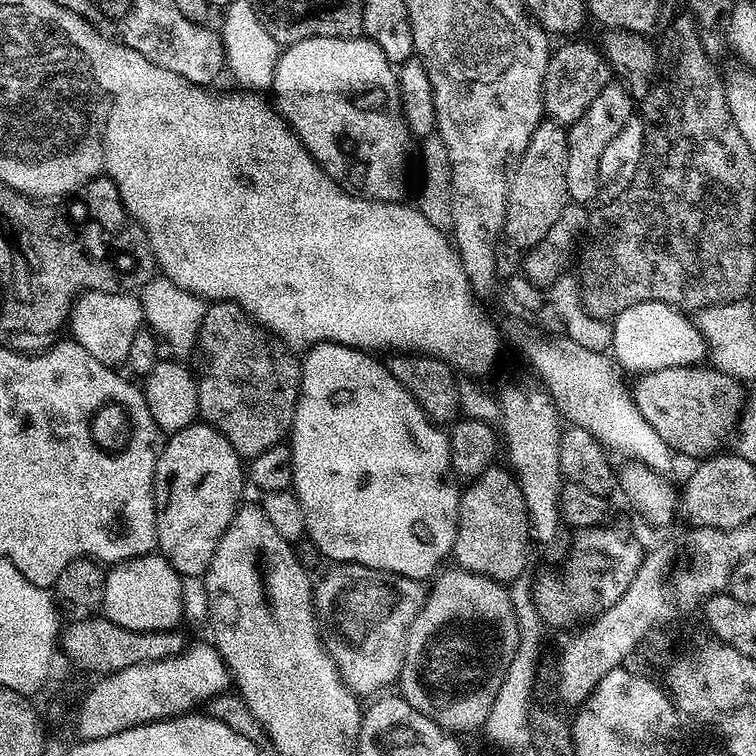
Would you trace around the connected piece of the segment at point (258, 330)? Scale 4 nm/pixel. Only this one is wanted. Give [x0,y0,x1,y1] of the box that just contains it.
[194,302,300,458]

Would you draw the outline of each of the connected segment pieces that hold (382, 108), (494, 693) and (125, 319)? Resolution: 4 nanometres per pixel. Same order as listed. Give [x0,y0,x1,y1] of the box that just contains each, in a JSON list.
[[271,38,410,202],[398,566,520,734],[70,292,145,366]]

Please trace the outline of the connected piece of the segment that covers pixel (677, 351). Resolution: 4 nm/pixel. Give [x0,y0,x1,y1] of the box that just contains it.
[610,302,706,374]

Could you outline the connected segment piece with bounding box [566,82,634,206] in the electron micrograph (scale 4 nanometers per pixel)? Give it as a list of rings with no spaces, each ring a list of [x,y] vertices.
[[[608,83],[580,118],[570,124],[568,133],[568,157],[566,158],[566,190],[569,201],[585,206],[591,205],[598,196],[598,162],[602,150],[618,135],[618,130],[633,119],[634,101],[619,83]]]

